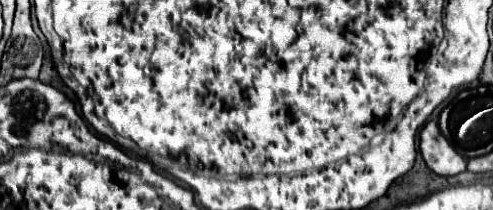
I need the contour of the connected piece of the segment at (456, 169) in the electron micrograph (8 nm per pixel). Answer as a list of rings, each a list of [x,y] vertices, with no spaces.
[[[427,123],[419,135],[419,149],[425,165],[443,177],[465,171],[465,159],[451,147],[451,143],[439,133],[437,123]]]

